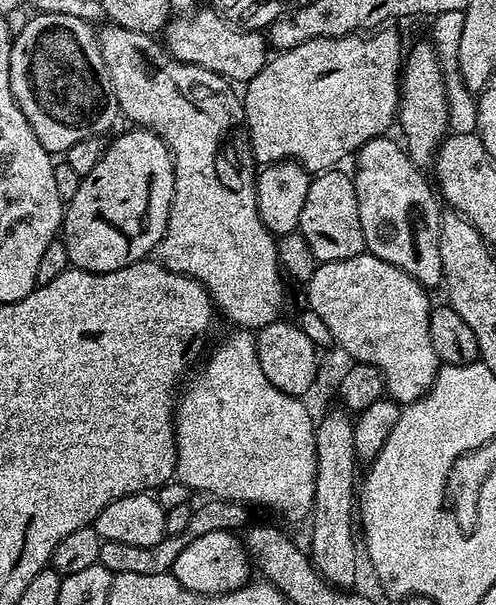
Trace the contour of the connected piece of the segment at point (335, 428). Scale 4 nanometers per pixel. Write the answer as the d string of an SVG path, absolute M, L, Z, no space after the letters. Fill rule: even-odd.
M339 409L340 411L328 411L324 415L324 420L315 424L316 429L316 488L314 489L314 501L312 502L312 510L310 512L310 520L312 519L312 547L310 546L310 558L313 565L316 567L318 574L323 579L332 584L337 589L352 589L356 583L356 539L352 536L352 527L354 531L354 500L358 495L358 471L356 475L356 466L358 460L356 457L356 450L354 449L354 429L352 424L354 422L353 416L347 410Z

